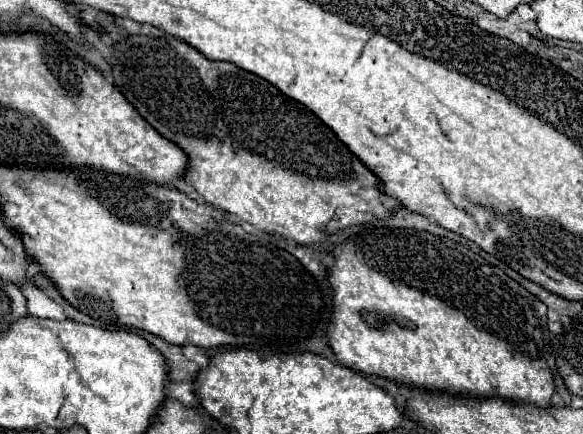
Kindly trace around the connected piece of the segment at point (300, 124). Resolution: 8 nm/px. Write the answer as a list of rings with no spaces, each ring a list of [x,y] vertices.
[[[133,33],[133,35],[123,35],[119,41],[115,41],[111,45],[111,51],[107,55],[107,63],[111,67],[111,75],[113,75],[113,83],[115,87],[127,97],[127,101],[139,111],[139,115],[153,127],[157,129],[165,139],[173,141],[177,147],[181,147],[187,153],[187,169],[183,173],[183,179],[187,183],[191,183],[197,193],[213,207],[223,209],[231,215],[237,215],[239,219],[251,223],[255,229],[259,231],[267,231],[267,233],[279,233],[285,239],[291,239],[295,243],[317,243],[321,239],[325,239],[327,235],[339,231],[341,227],[349,227],[349,225],[357,225],[357,223],[369,223],[375,219],[387,219],[391,211],[387,211],[381,201],[379,195],[381,191],[377,189],[379,181],[377,177],[355,157],[351,155],[351,151],[335,137],[335,133],[317,117],[313,115],[307,107],[303,107],[301,103],[285,97],[279,89],[275,89],[269,81],[263,81],[261,77],[255,77],[253,73],[247,73],[243,69],[239,69],[233,63],[225,63],[225,61],[211,61],[205,59],[197,49],[193,49],[191,45],[173,39],[173,37],[165,37],[165,39],[155,39],[143,33]]]

